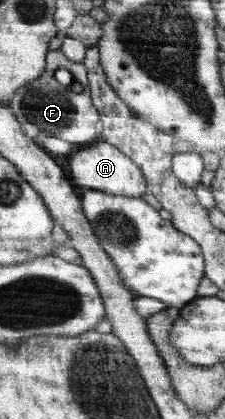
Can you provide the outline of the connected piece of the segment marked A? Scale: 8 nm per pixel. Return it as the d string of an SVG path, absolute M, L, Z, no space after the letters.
M102 140L91 147L77 149L69 157L69 173L71 173L71 179L75 185L110 192L111 195L141 197L148 189L142 168L130 157L127 157L121 149L117 149L113 144L105 143Z

